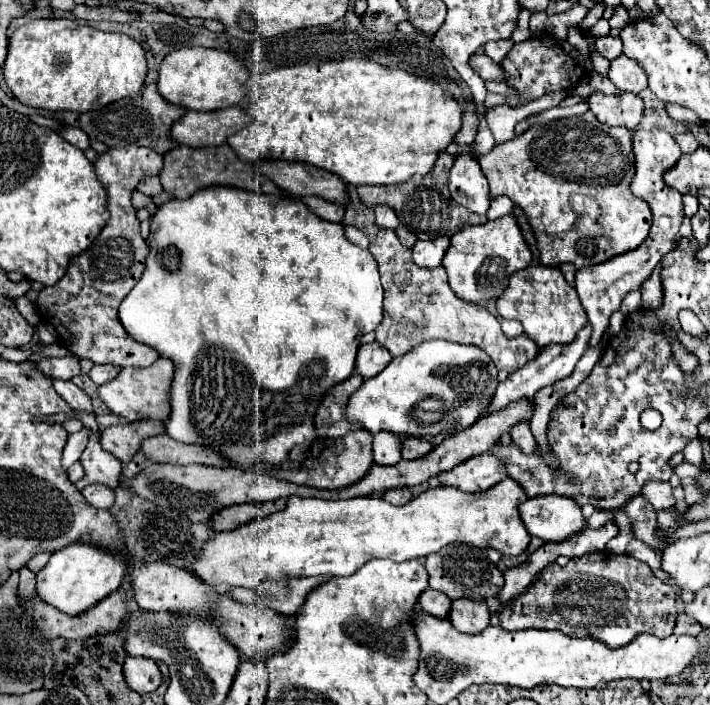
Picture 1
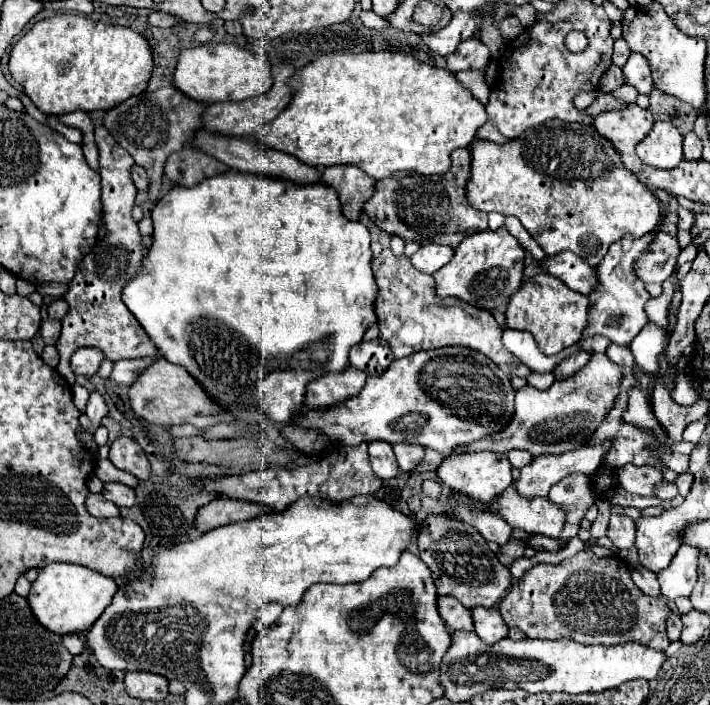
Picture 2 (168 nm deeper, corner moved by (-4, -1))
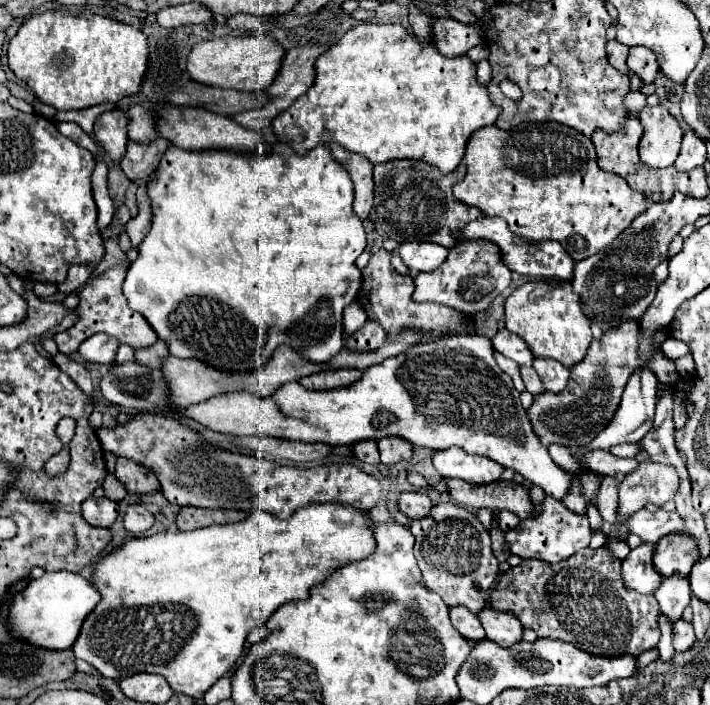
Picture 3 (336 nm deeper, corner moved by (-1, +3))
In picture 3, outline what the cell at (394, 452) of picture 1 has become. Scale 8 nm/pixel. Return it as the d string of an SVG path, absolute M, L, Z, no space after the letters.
M360 441L356 445L352 445L356 457L364 463L380 463L380 453L376 447L376 441Z

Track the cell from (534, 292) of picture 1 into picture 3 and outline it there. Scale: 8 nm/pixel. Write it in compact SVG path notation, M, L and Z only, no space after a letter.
M534 279L520 285L506 299L506 329L520 335L536 357L550 357L566 367L582 361L592 341L590 321L580 311L580 297L568 281Z

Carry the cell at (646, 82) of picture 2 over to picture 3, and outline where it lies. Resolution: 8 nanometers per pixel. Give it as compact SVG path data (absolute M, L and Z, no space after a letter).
M630 47L628 67L632 69L632 73L636 73L642 79L644 85L652 83L658 75L656 55L652 51L648 51L646 47Z

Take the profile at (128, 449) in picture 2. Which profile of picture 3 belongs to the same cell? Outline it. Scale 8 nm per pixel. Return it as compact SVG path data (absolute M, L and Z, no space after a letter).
M116 457L114 475L126 485L128 493L154 493L160 487L156 475L152 475L152 471L148 471L148 467L144 467L142 463L132 463L132 459Z

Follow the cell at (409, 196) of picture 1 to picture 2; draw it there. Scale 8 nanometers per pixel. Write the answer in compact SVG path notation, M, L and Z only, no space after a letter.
M459 149L451 153L453 165L445 175L409 175L403 179L381 179L371 201L365 203L365 213L369 219L389 235L399 235L401 239L417 241L419 245L439 243L457 247L467 235L487 229L487 213L475 211L465 197L465 183L469 179L469 149Z

